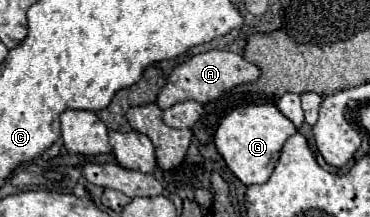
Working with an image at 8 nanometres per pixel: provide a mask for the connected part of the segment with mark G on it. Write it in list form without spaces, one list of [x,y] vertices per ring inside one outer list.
[[[251,104],[251,106],[239,106],[231,110],[227,116],[223,116],[213,136],[213,142],[217,146],[217,152],[223,156],[227,168],[245,186],[251,186],[269,180],[285,140],[295,132],[297,128],[293,126],[293,122],[287,120],[275,104]]]

